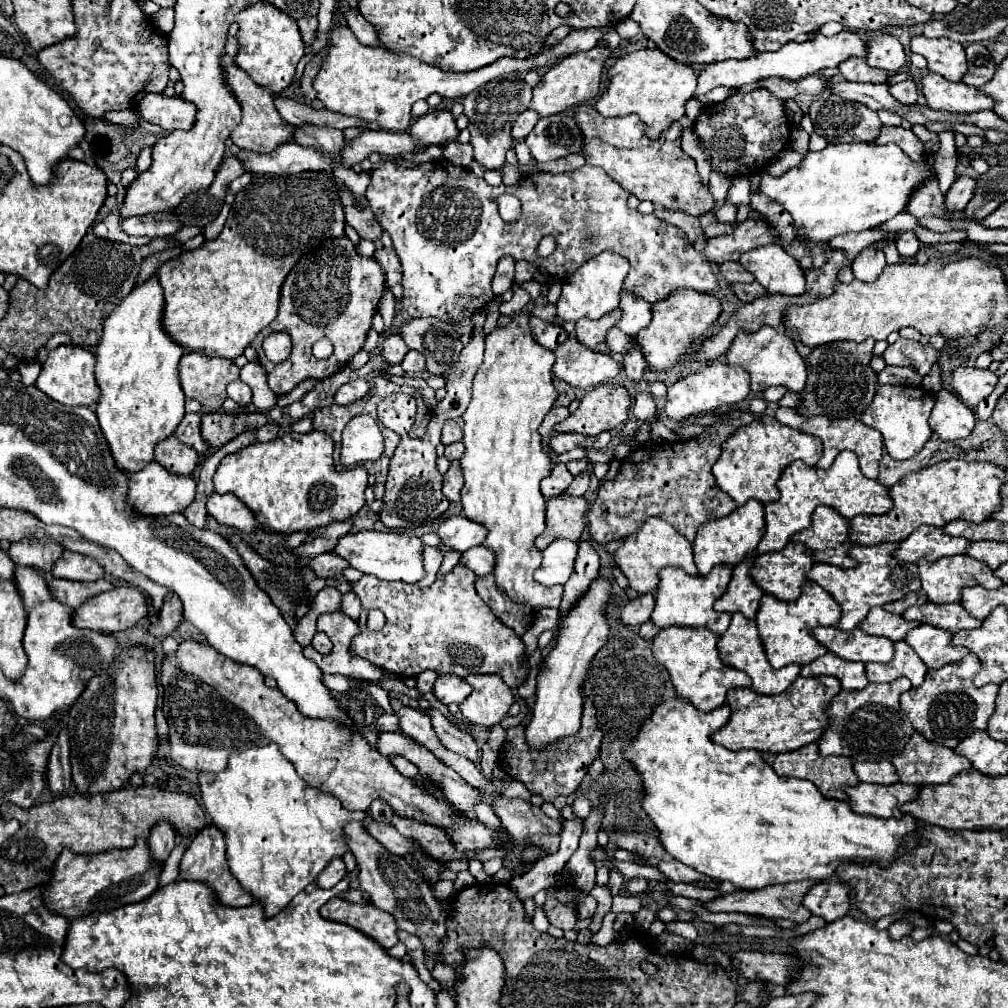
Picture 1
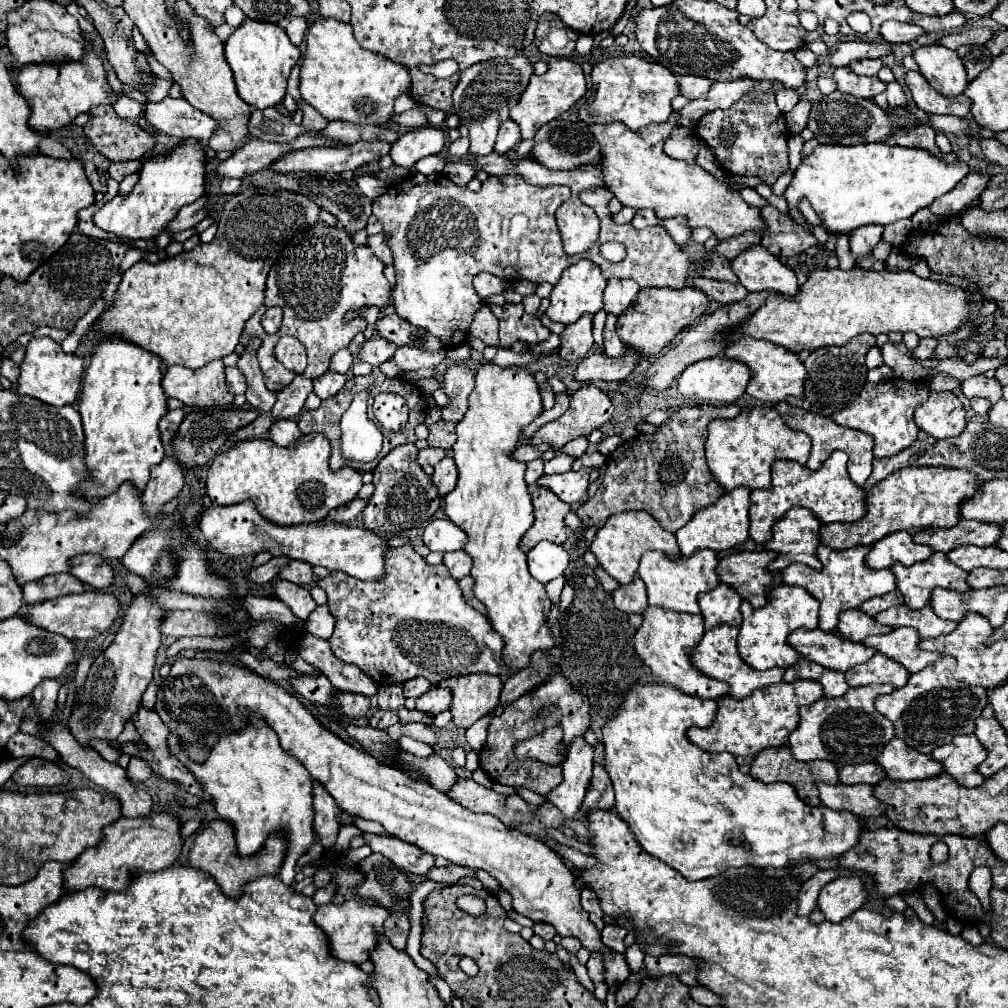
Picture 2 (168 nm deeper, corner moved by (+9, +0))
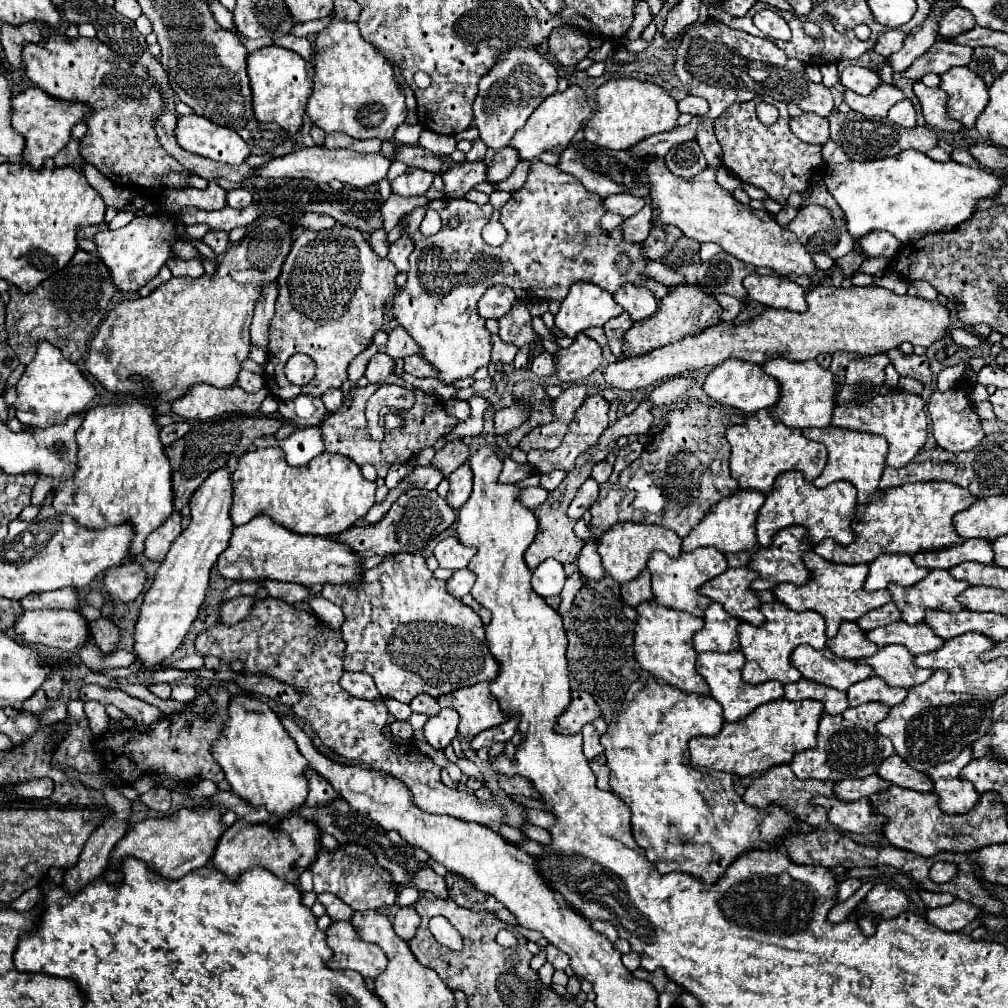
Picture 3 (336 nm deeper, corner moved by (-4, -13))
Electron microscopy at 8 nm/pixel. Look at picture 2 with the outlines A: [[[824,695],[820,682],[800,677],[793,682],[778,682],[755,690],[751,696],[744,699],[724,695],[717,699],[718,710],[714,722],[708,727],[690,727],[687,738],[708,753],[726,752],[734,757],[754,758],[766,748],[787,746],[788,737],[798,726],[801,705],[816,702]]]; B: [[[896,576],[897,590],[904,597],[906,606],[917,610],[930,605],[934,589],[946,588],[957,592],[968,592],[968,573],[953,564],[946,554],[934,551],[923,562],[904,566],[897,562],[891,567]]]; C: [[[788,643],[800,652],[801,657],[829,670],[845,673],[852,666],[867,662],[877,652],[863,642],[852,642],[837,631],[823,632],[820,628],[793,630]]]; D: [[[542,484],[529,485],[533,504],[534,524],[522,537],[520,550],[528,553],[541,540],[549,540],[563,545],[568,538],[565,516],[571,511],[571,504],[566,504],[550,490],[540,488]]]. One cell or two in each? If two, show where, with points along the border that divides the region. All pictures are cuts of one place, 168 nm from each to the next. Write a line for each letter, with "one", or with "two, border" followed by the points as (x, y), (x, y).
A: one
B: one
C: one
D: one

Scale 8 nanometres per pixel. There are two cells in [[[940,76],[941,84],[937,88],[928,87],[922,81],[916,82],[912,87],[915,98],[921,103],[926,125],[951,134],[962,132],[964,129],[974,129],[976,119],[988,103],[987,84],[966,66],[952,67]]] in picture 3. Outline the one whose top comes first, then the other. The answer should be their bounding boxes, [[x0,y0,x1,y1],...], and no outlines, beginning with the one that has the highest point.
[[940,66,988,130],[912,81,964,134]]

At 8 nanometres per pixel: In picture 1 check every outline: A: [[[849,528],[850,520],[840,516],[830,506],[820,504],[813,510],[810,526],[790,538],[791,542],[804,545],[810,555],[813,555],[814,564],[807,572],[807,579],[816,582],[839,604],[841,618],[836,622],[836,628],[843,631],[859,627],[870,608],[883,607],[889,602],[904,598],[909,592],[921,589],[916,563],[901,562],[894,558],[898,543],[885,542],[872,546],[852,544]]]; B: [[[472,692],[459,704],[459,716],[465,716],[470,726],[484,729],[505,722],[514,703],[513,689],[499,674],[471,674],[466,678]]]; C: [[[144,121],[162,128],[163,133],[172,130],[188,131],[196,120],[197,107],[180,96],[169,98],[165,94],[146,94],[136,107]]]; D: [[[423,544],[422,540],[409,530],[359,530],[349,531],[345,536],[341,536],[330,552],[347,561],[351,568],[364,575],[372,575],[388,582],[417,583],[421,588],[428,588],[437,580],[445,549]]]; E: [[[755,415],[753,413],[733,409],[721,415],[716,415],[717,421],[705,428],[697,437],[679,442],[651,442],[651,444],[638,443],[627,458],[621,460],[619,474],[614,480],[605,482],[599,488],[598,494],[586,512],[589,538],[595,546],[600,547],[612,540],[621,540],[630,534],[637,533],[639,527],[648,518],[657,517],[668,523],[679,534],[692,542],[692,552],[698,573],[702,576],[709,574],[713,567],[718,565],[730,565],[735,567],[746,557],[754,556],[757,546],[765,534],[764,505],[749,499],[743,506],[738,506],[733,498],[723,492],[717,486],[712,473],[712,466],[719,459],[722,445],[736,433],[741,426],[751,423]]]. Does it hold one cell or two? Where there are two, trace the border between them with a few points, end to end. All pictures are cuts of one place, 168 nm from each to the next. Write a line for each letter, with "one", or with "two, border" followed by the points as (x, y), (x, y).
A: two, border (854, 545), (847, 553), (856, 562), (852, 567), (842, 568), (820, 561), (814, 562)
B: one
C: one
D: two, border (424, 546), (422, 549), (422, 566), (425, 574), (417, 583)
E: two, border (737, 507), (727, 515), (702, 524), (696, 530), (692, 543)

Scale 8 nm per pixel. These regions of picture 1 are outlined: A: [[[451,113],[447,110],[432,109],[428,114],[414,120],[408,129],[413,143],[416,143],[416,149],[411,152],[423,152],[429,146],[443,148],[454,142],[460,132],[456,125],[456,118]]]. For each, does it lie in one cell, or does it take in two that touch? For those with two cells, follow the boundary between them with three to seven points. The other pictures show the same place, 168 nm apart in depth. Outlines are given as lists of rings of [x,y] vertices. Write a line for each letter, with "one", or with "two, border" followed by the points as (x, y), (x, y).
A: one

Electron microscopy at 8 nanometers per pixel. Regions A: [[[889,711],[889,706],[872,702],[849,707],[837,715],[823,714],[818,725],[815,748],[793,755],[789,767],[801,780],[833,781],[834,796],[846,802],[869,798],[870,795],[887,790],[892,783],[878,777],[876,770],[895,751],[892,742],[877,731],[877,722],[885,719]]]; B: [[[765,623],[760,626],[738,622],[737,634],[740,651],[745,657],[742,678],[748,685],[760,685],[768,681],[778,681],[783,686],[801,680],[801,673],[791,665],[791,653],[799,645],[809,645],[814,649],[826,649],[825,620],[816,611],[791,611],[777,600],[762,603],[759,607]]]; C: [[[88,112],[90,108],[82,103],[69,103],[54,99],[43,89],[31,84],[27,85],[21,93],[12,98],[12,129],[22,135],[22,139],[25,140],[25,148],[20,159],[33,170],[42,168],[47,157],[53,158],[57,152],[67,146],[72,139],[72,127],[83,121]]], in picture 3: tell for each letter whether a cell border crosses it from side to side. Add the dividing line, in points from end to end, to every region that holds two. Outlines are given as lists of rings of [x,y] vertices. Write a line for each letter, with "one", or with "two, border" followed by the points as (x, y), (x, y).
A: two, border (875, 774), (869, 774), (863, 778), (844, 778), (834, 782)
B: one
C: one

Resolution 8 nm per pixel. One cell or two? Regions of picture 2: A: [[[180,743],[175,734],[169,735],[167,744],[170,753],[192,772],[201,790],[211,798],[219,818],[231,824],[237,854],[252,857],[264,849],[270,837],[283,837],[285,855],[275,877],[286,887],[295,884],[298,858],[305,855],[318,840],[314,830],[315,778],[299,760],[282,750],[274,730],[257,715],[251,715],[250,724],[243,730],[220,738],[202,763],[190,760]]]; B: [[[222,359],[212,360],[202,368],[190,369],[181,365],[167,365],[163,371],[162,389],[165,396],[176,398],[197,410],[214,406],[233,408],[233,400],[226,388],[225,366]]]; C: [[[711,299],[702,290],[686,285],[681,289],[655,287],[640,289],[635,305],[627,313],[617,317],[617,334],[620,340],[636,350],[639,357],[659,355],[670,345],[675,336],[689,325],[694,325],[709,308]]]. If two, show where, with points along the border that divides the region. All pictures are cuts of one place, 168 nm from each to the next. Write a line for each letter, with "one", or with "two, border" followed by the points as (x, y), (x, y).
A: one
B: one
C: one

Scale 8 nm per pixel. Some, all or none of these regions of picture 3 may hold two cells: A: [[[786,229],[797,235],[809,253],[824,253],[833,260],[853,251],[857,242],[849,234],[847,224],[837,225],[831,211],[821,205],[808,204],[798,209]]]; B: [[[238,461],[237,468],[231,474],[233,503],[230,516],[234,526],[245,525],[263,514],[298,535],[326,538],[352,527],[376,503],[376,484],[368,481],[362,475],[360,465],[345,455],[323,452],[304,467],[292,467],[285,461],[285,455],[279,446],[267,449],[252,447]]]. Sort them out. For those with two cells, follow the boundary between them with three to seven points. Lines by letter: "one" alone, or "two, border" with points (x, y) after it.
A: one
B: one

